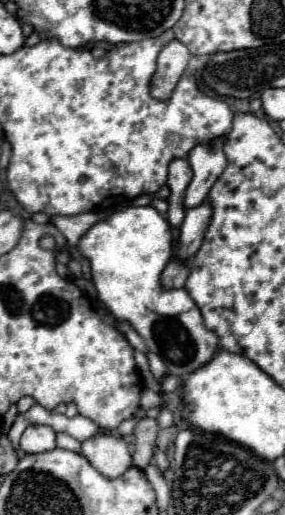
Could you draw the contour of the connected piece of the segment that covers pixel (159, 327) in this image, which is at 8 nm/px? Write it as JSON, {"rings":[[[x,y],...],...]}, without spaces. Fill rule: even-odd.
{"rings":[[[124,205],[104,221],[96,223],[80,239],[78,249],[92,261],[92,281],[98,299],[106,309],[118,321],[132,325],[132,329],[146,341],[148,349],[164,359],[168,373],[184,377],[214,357],[214,351],[218,351],[218,337],[204,327],[202,313],[184,287],[162,287],[160,275],[172,257],[172,243],[170,223],[162,213],[150,205]],[[174,309],[188,311],[174,315]]]}

